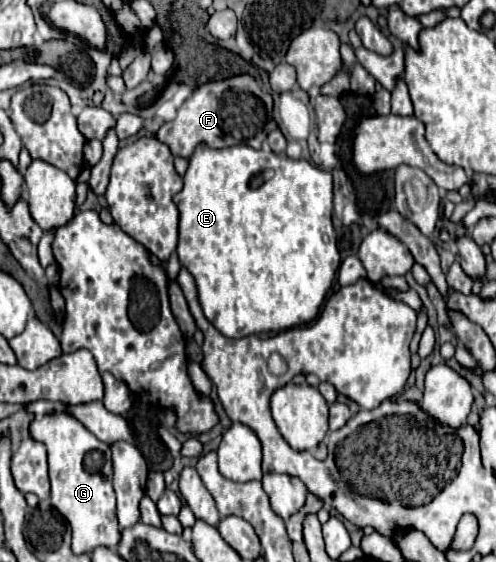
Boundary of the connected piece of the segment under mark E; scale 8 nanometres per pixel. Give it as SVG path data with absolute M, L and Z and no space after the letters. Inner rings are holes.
M199 144L193 156L189 158L189 168L183 178L183 190L173 196L173 202L179 208L179 246L177 246L179 260L193 274L197 288L199 288L199 300L201 300L203 312L207 320L213 326L217 326L221 334L225 334L227 338L245 338L245 336L259 334L259 332L279 332L279 330L303 326L303 324L313 322L313 318L317 318L323 306L323 300L333 284L339 262L341 262L337 240L335 240L335 230L331 224L333 182L327 170L317 168L309 164L307 160L291 160L285 154L263 152L263 150L255 150L249 146L231 146L231 148L215 150L215 148L209 148L207 144Z

